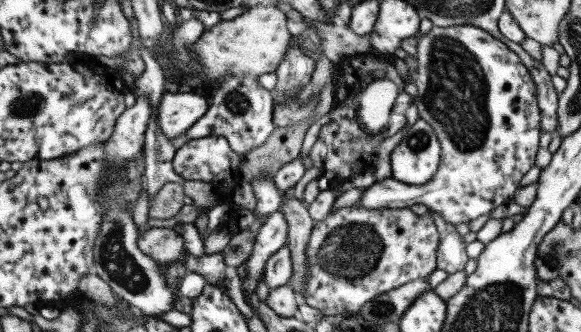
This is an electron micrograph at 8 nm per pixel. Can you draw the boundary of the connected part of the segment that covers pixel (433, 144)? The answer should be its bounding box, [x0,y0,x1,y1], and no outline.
[390,117,441,186]

